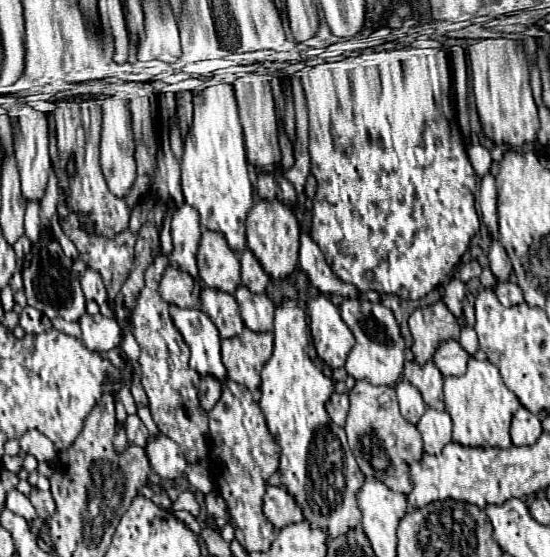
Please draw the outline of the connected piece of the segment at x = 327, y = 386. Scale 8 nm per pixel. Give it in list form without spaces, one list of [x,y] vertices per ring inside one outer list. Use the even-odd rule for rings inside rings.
[[[283,301],[275,311],[275,349],[261,369],[261,411],[267,429],[281,447],[279,479],[293,495],[313,529],[323,529],[329,539],[347,533],[361,523],[357,493],[363,473],[345,441],[343,427],[331,423],[325,403],[333,393],[333,381],[317,369],[309,357],[309,327],[295,301]]]

